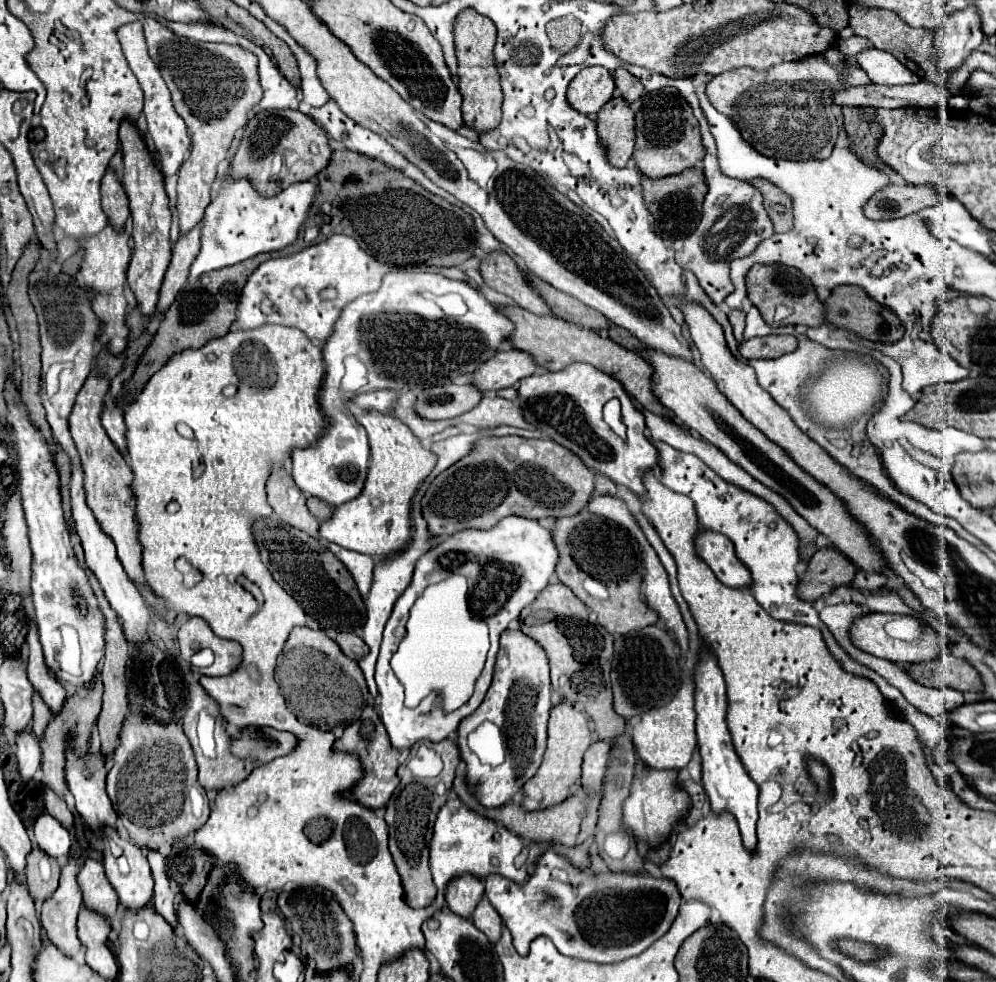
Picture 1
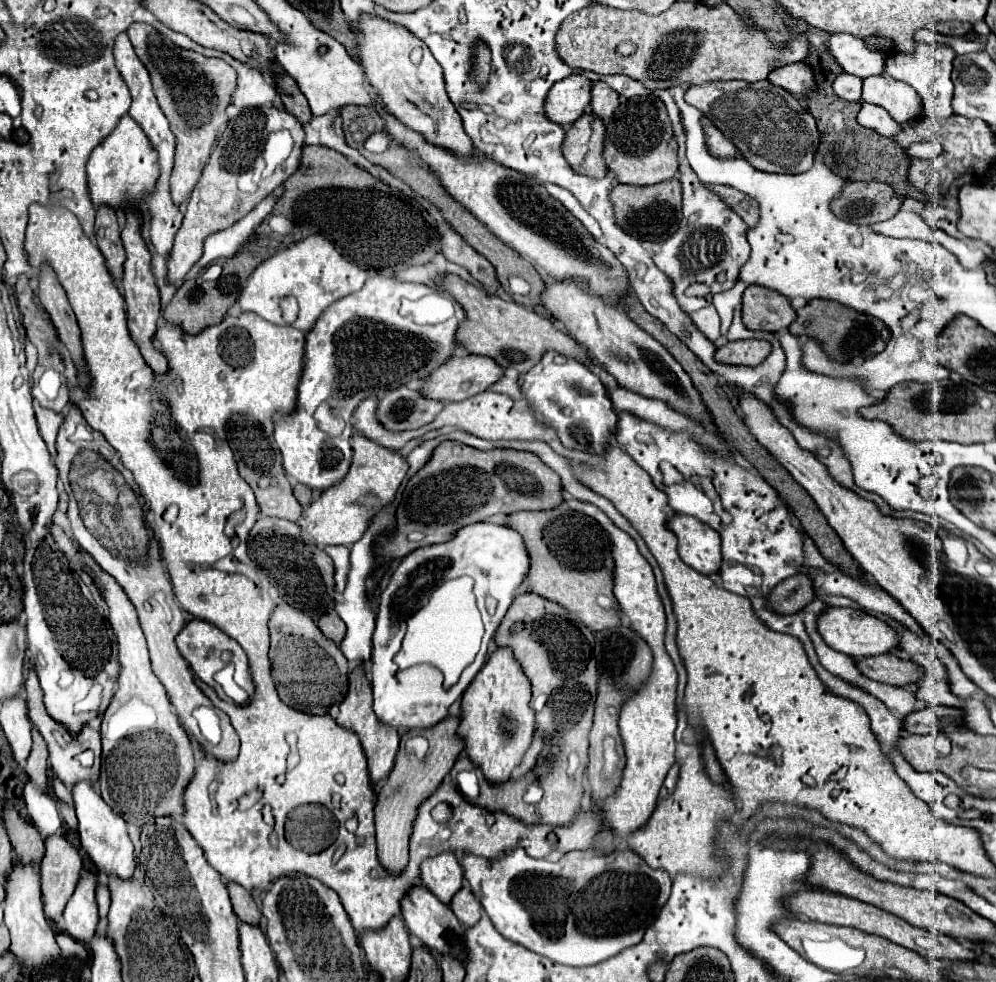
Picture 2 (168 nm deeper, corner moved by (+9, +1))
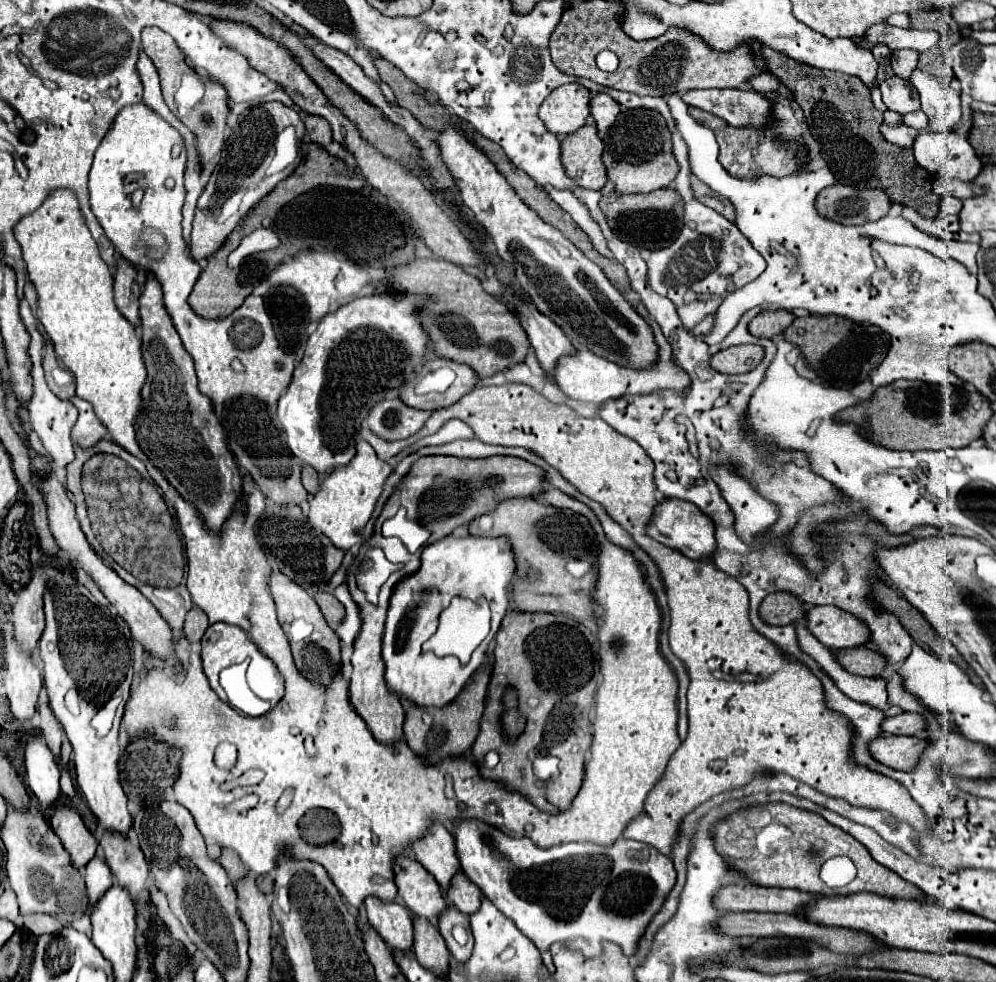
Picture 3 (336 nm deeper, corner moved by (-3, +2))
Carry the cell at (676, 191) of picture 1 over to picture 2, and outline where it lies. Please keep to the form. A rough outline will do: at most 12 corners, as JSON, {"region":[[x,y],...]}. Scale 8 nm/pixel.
{"region":[[678,178],[616,184],[616,220],[640,240],[666,240],[682,220]]}

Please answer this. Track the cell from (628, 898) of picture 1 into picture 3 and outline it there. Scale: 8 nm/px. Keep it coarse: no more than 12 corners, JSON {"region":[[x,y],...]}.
{"region":[[454,821],[462,871],[534,941],[638,939],[676,883],[624,837],[542,849]]}

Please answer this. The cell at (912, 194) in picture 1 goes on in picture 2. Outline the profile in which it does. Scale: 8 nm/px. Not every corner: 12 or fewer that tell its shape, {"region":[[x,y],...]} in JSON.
{"region":[[848,182],[832,212],[854,224],[892,218],[902,206],[892,186]]}

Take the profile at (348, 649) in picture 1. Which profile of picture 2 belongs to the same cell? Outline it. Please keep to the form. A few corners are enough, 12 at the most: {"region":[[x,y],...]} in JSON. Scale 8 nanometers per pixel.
{"region":[[326,614],[318,626],[334,644],[342,644],[346,626],[338,616]]}

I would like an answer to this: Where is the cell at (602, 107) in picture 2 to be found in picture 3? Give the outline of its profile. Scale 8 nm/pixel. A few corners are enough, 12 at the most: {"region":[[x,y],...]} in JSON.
{"region":[[608,93],[590,99],[590,113],[602,131],[616,121],[620,105]]}

